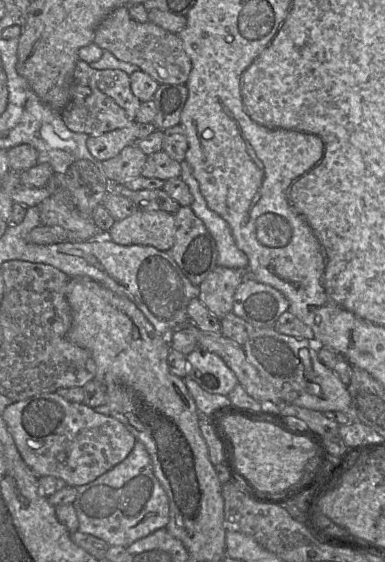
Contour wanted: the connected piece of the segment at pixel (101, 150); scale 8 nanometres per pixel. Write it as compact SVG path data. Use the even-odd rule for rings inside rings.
M138 123L119 128L99 136L89 136L88 151L98 161L103 162L117 156L125 147L137 143Z

